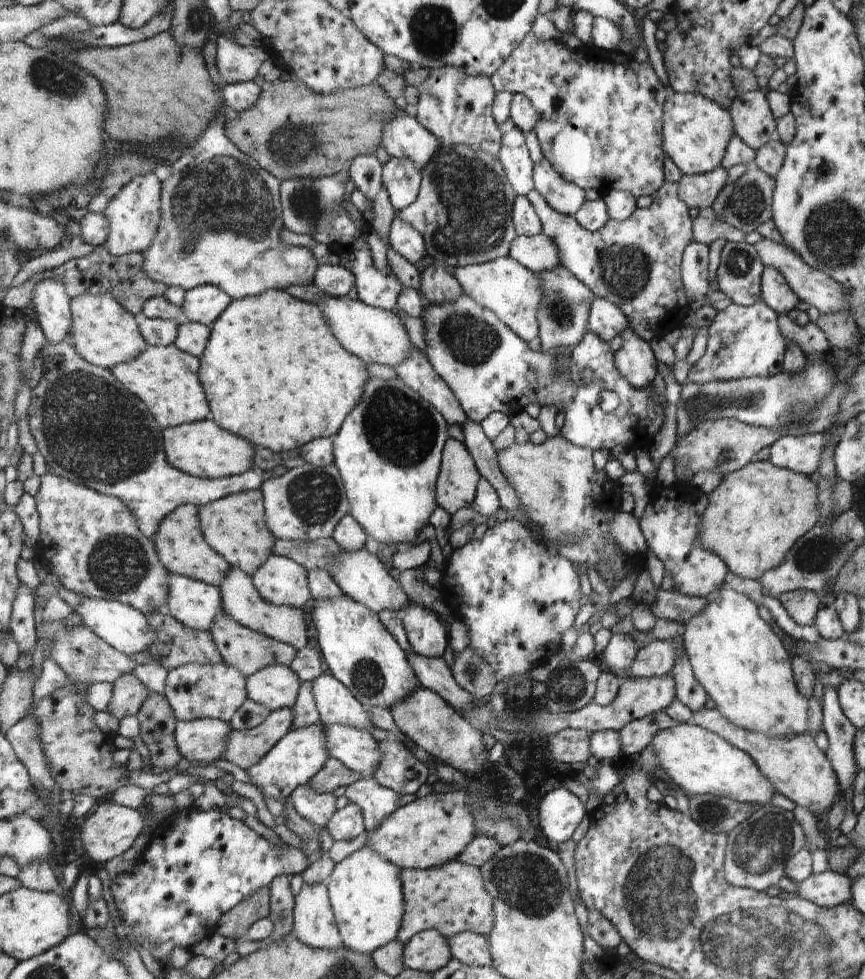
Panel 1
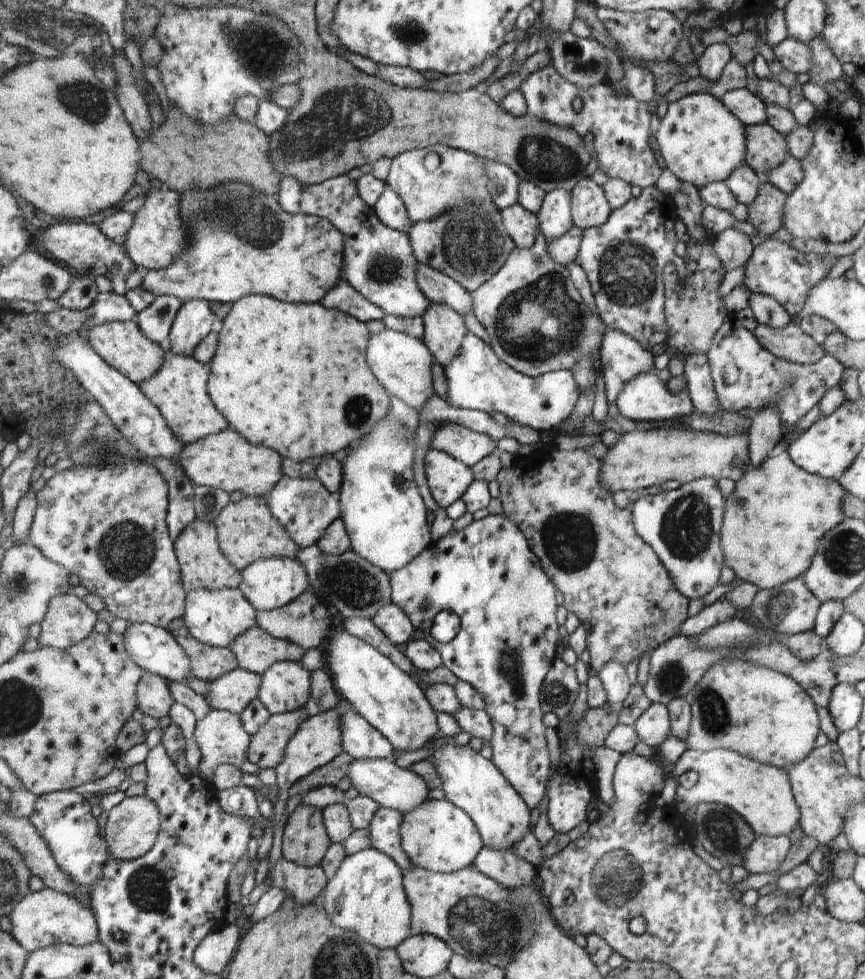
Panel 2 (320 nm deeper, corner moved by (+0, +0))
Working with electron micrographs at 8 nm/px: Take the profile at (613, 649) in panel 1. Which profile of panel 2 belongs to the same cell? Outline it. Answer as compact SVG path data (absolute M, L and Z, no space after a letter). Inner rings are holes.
M612 660L604 664L604 667L596 674L606 690L607 702L613 708L616 707L616 704L626 700L631 692L627 669L620 662Z

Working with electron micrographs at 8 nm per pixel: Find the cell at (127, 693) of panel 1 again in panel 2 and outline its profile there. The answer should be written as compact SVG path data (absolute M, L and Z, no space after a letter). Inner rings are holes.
M144 671L139 685L139 708L146 715L160 720L171 714L174 704L177 702L168 680L151 671Z

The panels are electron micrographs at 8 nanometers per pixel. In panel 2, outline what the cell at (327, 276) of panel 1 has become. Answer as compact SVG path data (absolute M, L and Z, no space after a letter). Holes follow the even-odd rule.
M342 278L320 300L324 308L340 310L348 313L348 316L356 317L356 320L370 322L371 320L384 320L386 314L376 305L371 304L361 296L352 286L349 286Z

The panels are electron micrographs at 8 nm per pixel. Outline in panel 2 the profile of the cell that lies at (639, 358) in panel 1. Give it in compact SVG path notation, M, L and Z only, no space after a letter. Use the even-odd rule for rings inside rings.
M658 371L642 372L624 384L623 392L620 392L619 399L616 400L621 416L639 422L674 422L688 418L692 414L695 406L692 405L688 390L684 389L678 394L669 392L666 384L659 379L658 373Z

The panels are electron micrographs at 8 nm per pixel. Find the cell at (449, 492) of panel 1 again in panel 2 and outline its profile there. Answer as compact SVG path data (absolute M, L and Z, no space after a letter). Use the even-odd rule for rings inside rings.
M432 448L424 456L424 472L430 494L444 509L462 499L464 492L475 482L470 466L444 451Z

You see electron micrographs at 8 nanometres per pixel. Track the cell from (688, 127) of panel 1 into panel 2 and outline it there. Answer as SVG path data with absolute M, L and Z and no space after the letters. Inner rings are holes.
M693 93L672 102L656 132L658 152L666 168L681 182L698 188L726 181L746 160L746 126L720 99L709 93Z

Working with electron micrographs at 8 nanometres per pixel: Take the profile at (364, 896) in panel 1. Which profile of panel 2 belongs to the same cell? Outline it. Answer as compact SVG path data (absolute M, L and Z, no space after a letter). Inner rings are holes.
M373 847L347 855L321 896L328 896L332 924L358 934L374 948L395 950L410 936L410 906L402 888L402 872L391 857Z

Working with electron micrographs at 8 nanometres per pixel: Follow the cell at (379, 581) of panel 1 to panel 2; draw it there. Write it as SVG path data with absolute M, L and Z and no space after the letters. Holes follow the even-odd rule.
M394 602L382 606L376 616L371 619L374 625L382 630L384 636L388 636L394 645L403 648L412 634L412 622L400 606Z

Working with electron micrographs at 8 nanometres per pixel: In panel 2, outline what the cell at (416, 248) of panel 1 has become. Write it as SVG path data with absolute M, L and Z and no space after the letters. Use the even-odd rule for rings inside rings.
M417 261L416 284L428 301L446 304L462 317L464 314L473 313L472 306L474 304L472 304L471 294L458 281L452 280L440 270Z

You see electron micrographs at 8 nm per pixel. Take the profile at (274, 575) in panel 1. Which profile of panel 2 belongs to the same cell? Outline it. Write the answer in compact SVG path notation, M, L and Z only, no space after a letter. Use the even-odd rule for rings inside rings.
M279 557L260 559L246 567L242 574L243 583L240 584L239 590L254 608L259 610L273 610L284 607L311 587L307 570L296 559Z

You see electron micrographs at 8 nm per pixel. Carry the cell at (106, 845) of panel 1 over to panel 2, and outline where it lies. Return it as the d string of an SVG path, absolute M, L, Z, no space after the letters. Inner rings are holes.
M147 795L128 796L112 810L108 822L105 837L110 844L113 856L119 860L137 860L147 856L156 847L163 824L159 805Z

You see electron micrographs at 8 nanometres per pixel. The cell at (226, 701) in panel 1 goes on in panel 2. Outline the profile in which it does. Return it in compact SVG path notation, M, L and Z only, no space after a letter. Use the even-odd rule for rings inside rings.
M237 667L216 680L212 680L209 698L214 711L234 713L240 717L244 708L259 697L262 677Z

